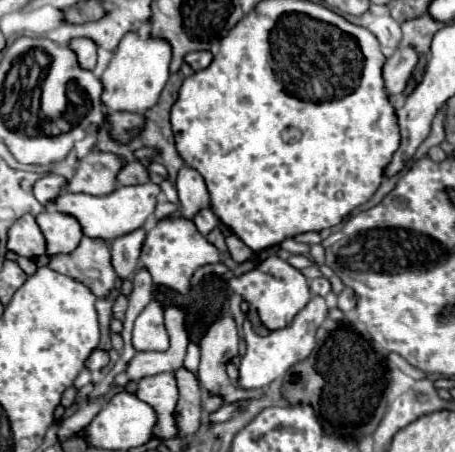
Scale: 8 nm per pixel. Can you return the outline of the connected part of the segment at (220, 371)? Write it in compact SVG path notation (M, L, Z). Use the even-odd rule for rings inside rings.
M221 315L221 319L217 319L205 333L205 337L201 339L199 343L201 347L201 363L199 363L199 371L197 371L197 379L199 379L199 385L207 391L207 395L217 395L223 399L223 403L237 403L245 397L253 397L257 395L257 391L247 391L247 389L241 389L237 385L233 385L225 373L225 365L237 357L237 347L239 347L239 335L237 335L237 325L235 321L229 317L229 315Z

